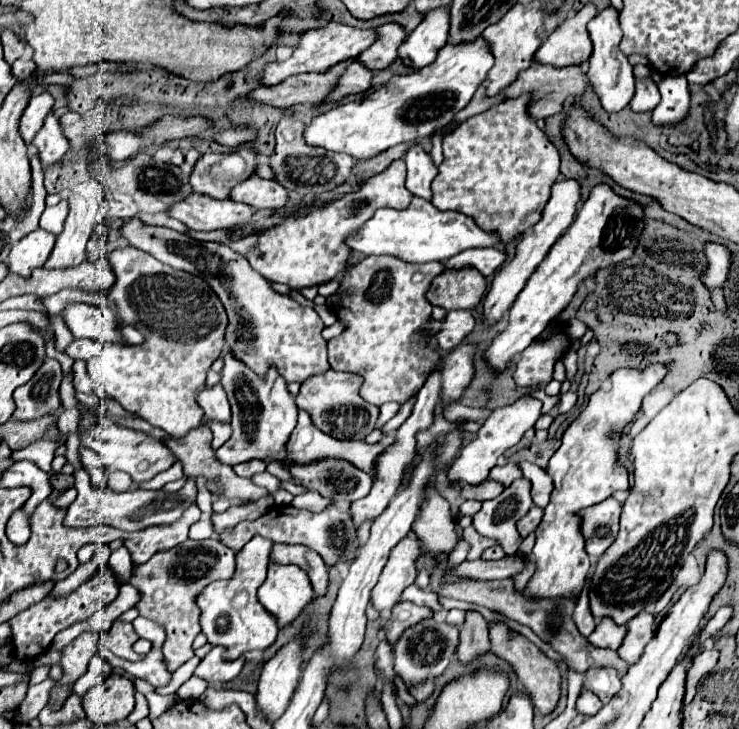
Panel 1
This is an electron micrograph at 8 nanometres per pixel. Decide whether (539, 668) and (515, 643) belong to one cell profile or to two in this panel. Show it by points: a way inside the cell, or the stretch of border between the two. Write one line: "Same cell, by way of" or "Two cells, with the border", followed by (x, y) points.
Same cell, by way of (524, 659)

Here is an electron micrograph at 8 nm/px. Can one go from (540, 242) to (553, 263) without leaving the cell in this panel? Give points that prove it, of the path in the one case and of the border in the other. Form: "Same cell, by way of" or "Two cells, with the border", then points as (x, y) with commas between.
Two cells, with the border (523, 289), (531, 275), (535, 272), (535, 269), (543, 262), (551, 247), (566, 233), (566, 230), (574, 221)

